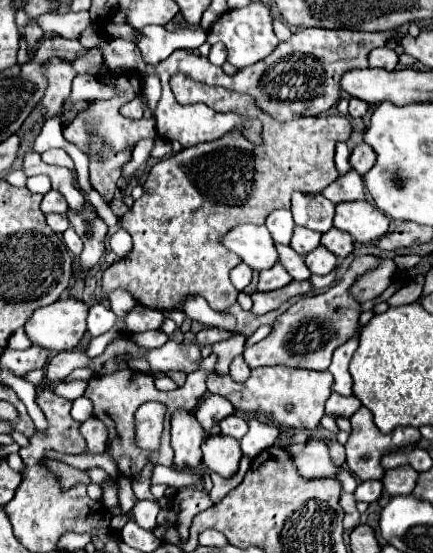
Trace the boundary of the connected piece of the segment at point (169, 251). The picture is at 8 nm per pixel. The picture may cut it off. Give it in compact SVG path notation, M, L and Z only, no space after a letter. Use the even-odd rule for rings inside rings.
M177 72L171 78L171 90L179 104L193 104L201 102L201 96L205 96L205 104L211 106L216 112L237 112L249 118L259 118L263 122L263 146L255 146L249 140L245 140L241 134L233 132L229 136L223 136L221 140L213 140L209 144L197 144L191 148L185 148L171 158L159 160L143 184L145 194L135 200L135 204L129 208L127 214L121 216L119 224L125 228L133 238L133 250L119 262L111 264L103 274L103 292L109 294L115 288L123 288L131 292L139 304L147 308L157 310L175 310L183 296L187 294L199 294L203 296L213 310L227 310L237 302L237 290L231 284L229 272L241 262L241 258L227 250L221 242L221 236L225 236L231 228L237 224L263 224L265 218L279 208L291 206L291 194L295 190L305 194L321 194L323 188L327 188L333 180L339 178L339 172L335 168L335 144L347 142L351 136L351 122L347 126L347 118L337 114L323 114L323 116L299 116L291 122L279 122L273 120L265 110L261 110L253 96L239 94L221 86L207 86L203 82L197 82L189 78L183 72Z

